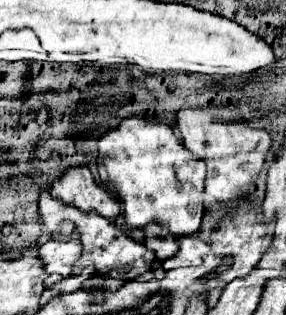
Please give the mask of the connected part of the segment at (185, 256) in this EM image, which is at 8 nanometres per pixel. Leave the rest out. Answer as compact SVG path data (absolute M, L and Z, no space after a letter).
M186 237L186 239L180 241L178 257L164 261L162 267L164 267L164 271L172 271L172 269L178 269L178 267L184 267L184 265L186 267L192 267L192 265L198 267L206 253L208 253L208 245L206 243L202 243L202 241L194 239L194 237Z

